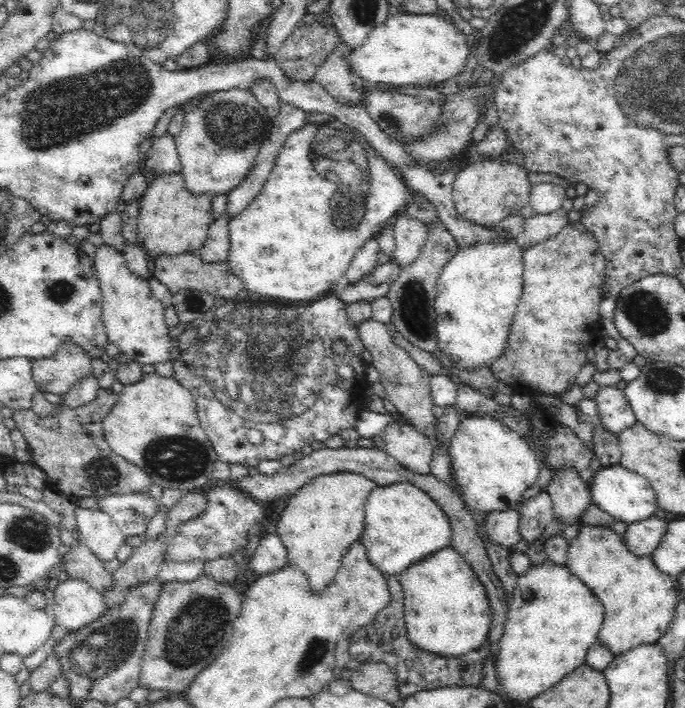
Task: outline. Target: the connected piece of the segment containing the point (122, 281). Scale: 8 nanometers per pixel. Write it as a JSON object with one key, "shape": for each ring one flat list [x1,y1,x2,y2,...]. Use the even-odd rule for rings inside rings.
{"shape":[[105,243,96,246,93,264,102,294,102,317,107,340,115,344,120,353,140,365,166,362,174,345,168,336,168,327,164,321,165,309,153,297,148,279,143,280,134,275,128,269,124,253]]}

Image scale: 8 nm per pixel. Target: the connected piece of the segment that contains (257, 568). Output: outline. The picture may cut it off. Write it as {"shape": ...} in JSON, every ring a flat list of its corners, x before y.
{"shape":[[263,533,258,546,254,548,245,573,272,574,276,570,282,570,287,565,288,556,286,549,276,533]]}

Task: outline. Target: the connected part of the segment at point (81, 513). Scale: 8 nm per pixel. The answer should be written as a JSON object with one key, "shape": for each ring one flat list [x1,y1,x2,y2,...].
{"shape":[[74,508,75,529,83,542,102,562,116,558,124,535,105,512,98,509]]}

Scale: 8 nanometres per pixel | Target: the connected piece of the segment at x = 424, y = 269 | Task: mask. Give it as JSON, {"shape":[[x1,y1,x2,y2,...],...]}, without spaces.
{"shape":[[436,217,427,226,427,237,422,252,406,267,399,270,399,276,393,282,387,297,393,307,391,326,394,326,402,335,419,350,430,354,437,354,436,345,436,314,434,313,436,284,439,280,441,268,456,256,460,245,448,227,442,223,440,217]]}

